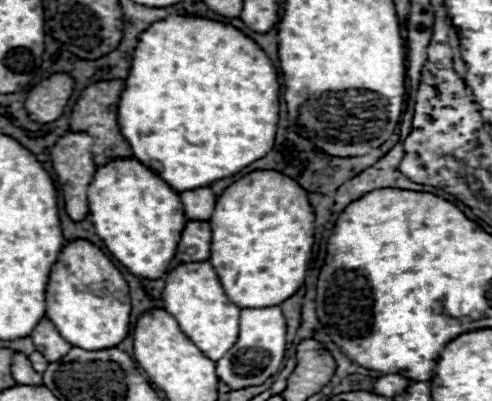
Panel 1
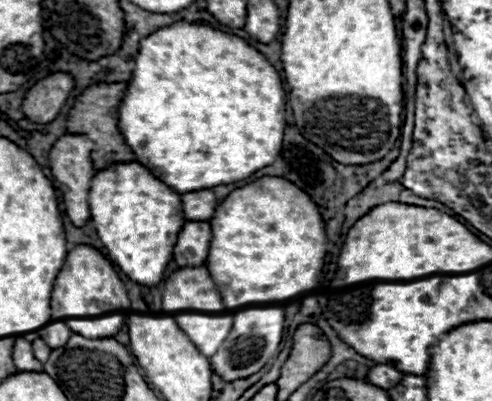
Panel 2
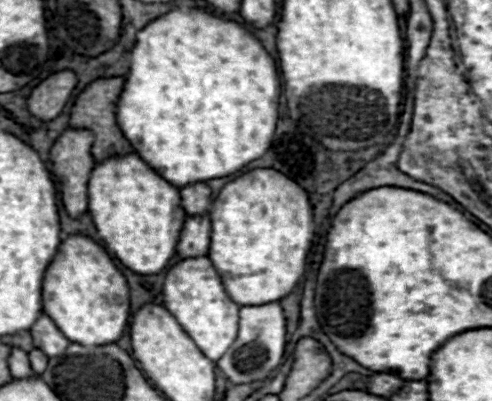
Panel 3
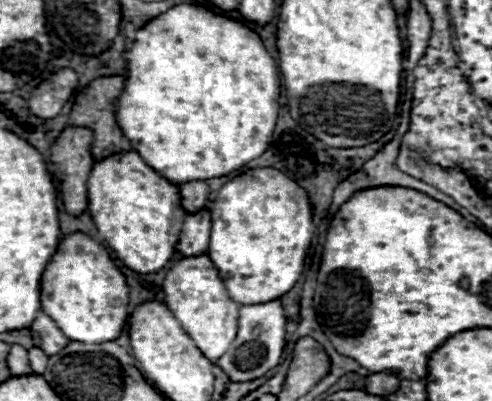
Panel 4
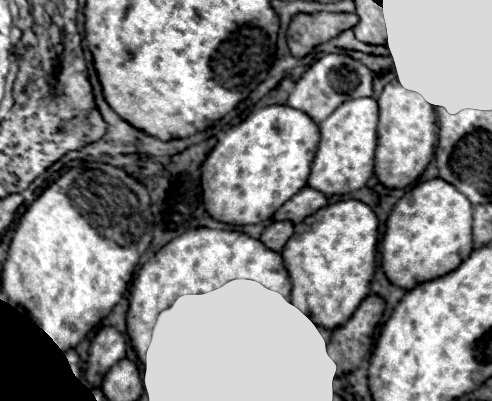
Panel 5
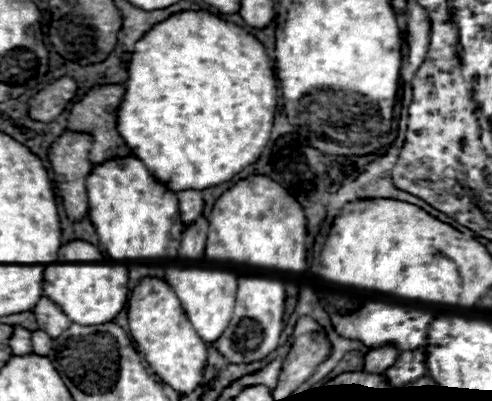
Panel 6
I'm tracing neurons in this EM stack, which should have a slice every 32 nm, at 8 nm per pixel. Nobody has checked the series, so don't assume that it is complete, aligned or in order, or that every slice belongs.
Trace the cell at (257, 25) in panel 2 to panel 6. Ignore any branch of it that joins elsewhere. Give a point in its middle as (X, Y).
(258, 8)

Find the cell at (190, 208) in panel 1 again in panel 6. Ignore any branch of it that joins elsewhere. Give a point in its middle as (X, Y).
(192, 204)

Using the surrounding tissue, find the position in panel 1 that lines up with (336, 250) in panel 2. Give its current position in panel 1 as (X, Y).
(325, 231)

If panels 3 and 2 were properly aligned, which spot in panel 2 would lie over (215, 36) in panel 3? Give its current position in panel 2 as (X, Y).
(220, 48)

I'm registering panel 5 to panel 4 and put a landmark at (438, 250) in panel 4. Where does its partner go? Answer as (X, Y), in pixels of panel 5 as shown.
(132, 44)

